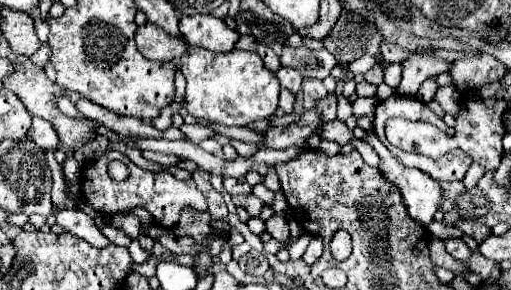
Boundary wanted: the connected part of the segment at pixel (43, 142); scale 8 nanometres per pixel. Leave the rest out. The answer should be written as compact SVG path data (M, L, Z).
M33 117L33 123L29 127L29 133L27 133L41 149L49 149L49 147L57 147L59 139L57 139L57 133L53 131L53 125L49 121L43 121L39 117Z

